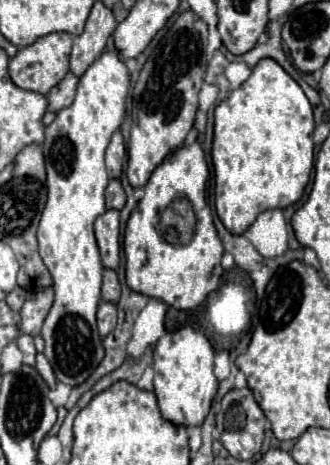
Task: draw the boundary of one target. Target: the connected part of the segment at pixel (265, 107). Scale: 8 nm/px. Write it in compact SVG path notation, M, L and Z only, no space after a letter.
M270 58L260 60L250 78L224 98L214 110L212 164L216 180L216 214L230 234L244 234L256 216L264 210L288 208L296 204L310 180L314 168L314 116L302 88Z

